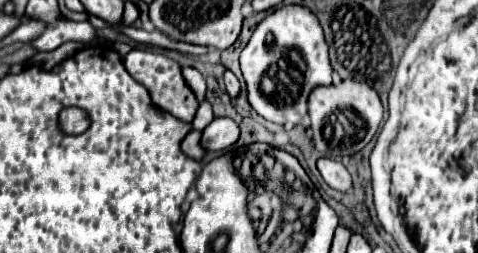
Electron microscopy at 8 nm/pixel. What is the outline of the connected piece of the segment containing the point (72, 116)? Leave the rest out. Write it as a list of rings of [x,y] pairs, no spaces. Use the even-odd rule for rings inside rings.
[[[66,107],[60,113],[60,127],[68,135],[78,135],[90,127],[90,119],[88,119],[86,111],[82,111],[78,107]]]

